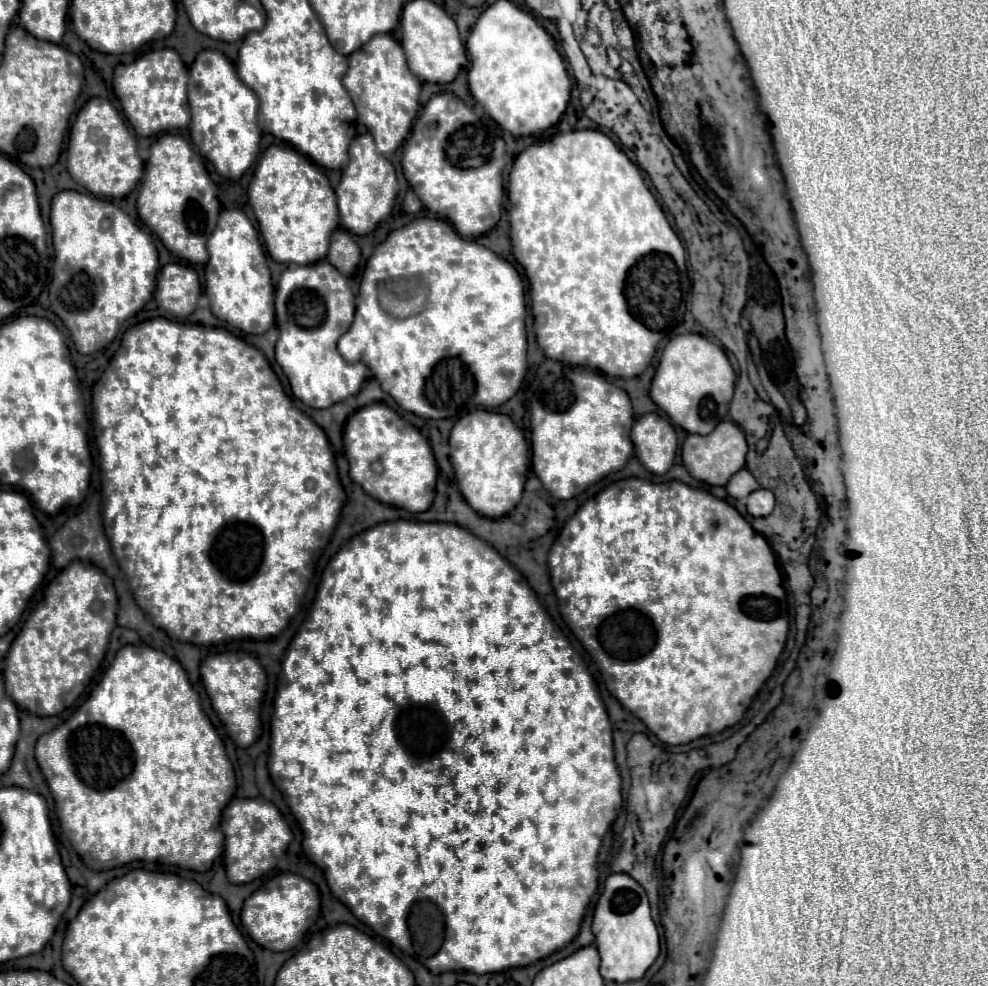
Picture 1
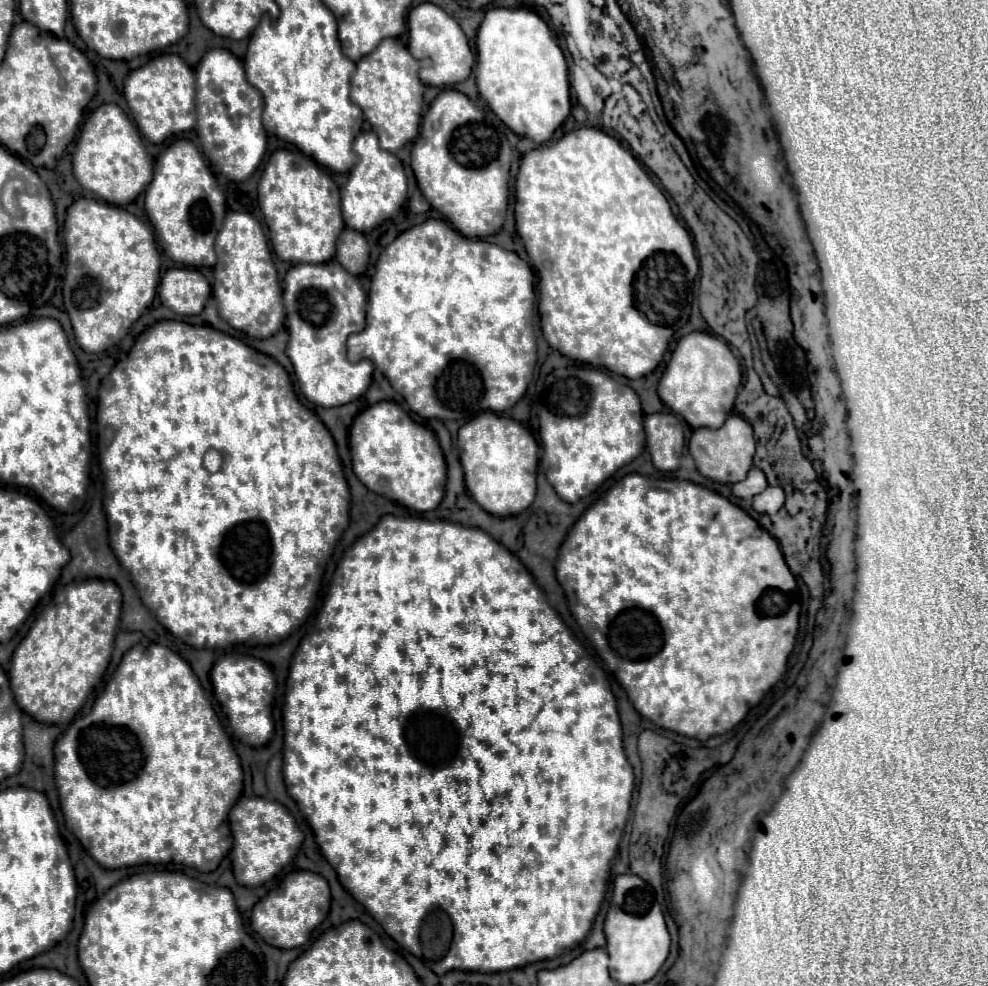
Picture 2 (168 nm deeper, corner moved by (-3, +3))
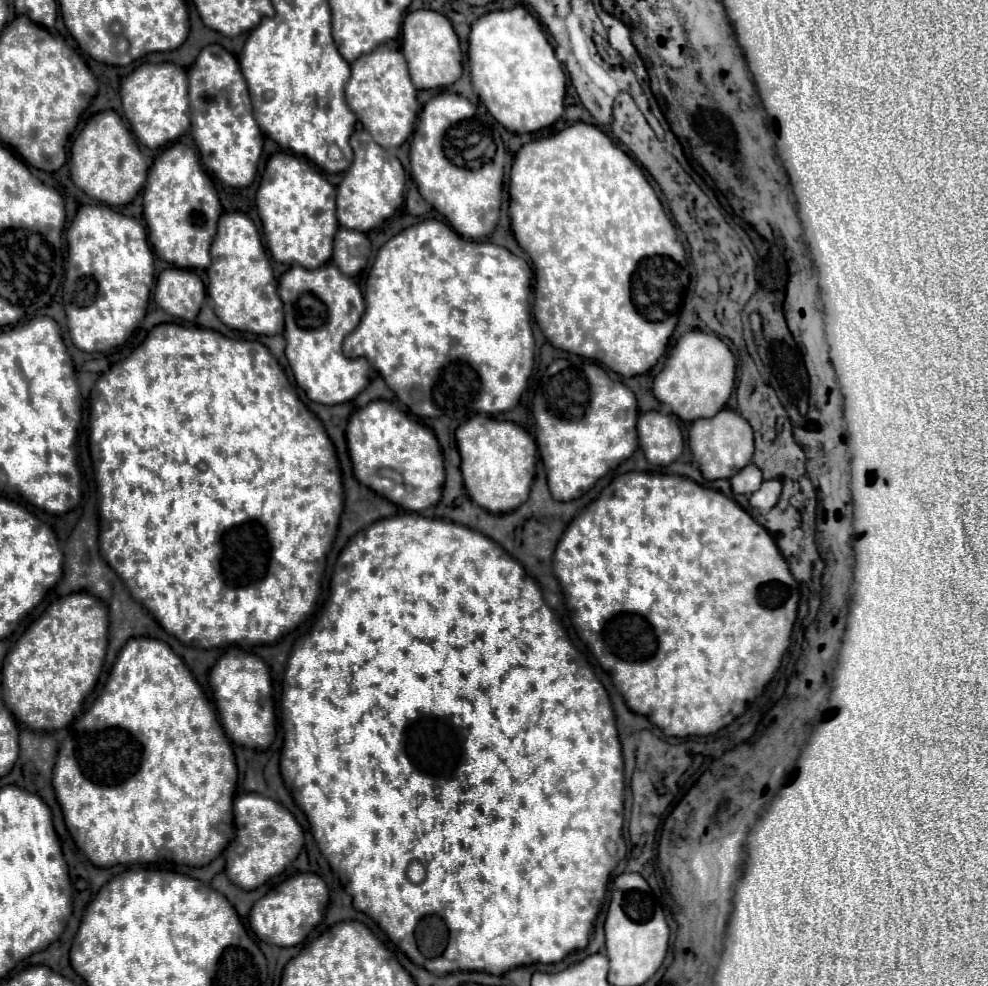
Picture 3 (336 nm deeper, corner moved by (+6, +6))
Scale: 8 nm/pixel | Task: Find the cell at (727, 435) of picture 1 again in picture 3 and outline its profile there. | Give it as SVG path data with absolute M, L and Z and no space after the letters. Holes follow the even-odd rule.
M720 410L714 418L692 422L690 432L688 432L688 446L690 446L692 458L698 462L700 472L706 480L732 478L732 474L736 474L736 470L740 470L740 468L744 468L754 454L752 428L734 410Z

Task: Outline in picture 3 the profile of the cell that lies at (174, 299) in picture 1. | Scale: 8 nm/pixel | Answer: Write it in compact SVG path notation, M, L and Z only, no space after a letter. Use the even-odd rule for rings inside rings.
M168 268L158 274L154 300L176 318L194 320L204 302L204 296L206 292L202 280L190 270Z

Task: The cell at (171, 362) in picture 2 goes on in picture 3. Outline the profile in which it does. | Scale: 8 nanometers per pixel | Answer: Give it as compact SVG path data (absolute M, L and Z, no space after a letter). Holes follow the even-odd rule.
M158 324L128 358L114 364L98 378L92 394L96 394L96 402L90 416L90 456L96 470L102 522L100 554L126 582L132 598L144 604L154 618L158 616L158 622L168 634L194 648L216 648L222 644L245 648L272 644L280 634L294 630L310 614L320 592L318 584L324 572L326 552L336 536L342 514L342 478L334 444L330 444L322 422L308 408L304 408L296 396L296 390L290 390L290 382L270 350L260 342L232 340L208 328Z

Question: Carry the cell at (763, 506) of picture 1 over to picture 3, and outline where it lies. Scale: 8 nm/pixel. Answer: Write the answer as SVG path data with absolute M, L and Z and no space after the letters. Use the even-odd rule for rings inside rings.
M764 480L760 490L756 490L752 496L750 496L750 506L752 508L758 508L762 514L768 512L770 508L774 508L774 504L778 502L780 498L780 492L782 492L782 484L780 480Z

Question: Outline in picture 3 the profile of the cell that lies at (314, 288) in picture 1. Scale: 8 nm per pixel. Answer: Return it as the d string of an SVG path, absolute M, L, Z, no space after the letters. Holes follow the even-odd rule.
M332 262L316 270L306 270L294 264L282 274L278 294L284 302L286 358L296 384L318 404L332 406L354 400L368 384L368 360L346 358L342 354L342 340L358 326L365 311L358 284L342 274Z

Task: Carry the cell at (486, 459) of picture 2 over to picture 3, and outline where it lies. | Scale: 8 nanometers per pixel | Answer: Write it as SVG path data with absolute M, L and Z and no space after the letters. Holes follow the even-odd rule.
M476 414L456 430L458 452L462 458L460 470L464 478L464 488L468 496L488 512L502 514L512 512L520 504L524 504L530 496L530 484L536 474L536 444L528 436L528 432L508 420L496 420L486 414ZM528 440L530 440L530 454L528 454Z

